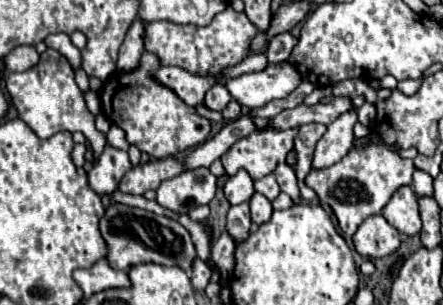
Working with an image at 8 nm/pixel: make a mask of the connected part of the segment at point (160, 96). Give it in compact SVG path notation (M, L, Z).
M144 51L134 71L116 71L100 89L100 101L104 115L126 133L126 141L136 145L152 159L166 159L168 155L182 153L196 147L210 137L210 121L198 115L198 111L186 105L172 89L158 83L154 73L160 61L154 53Z

